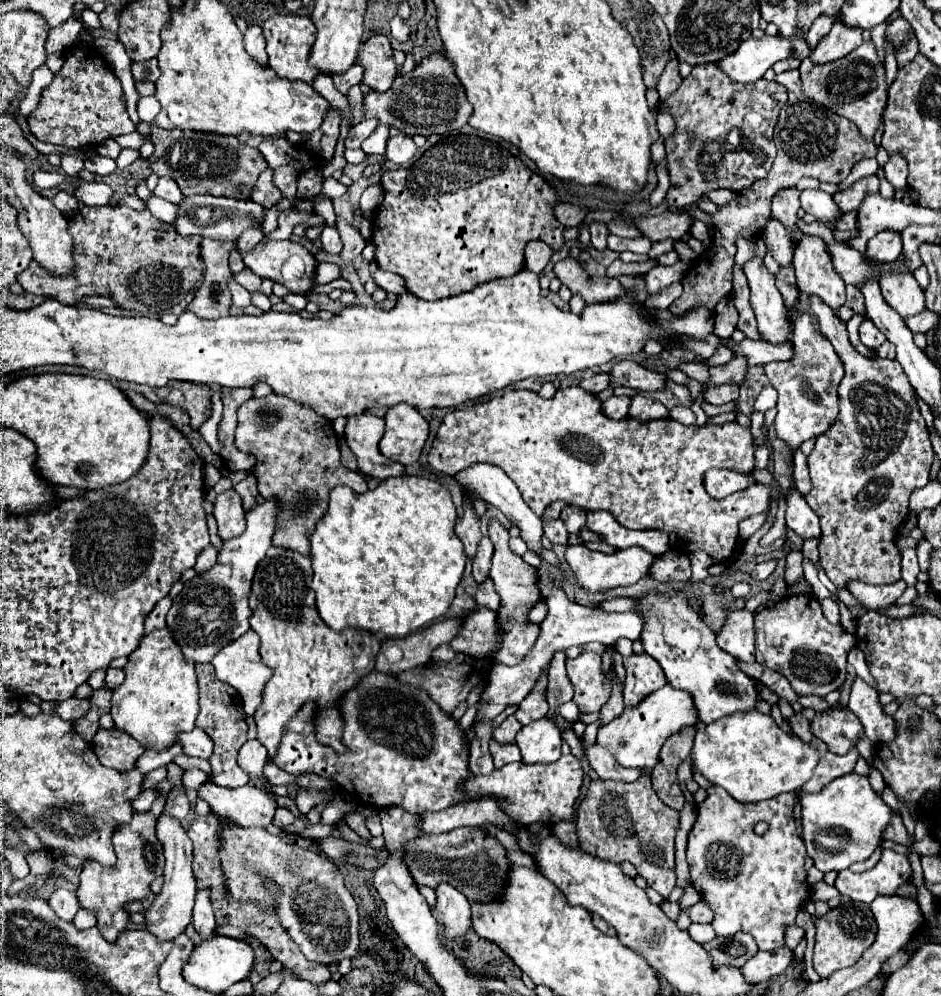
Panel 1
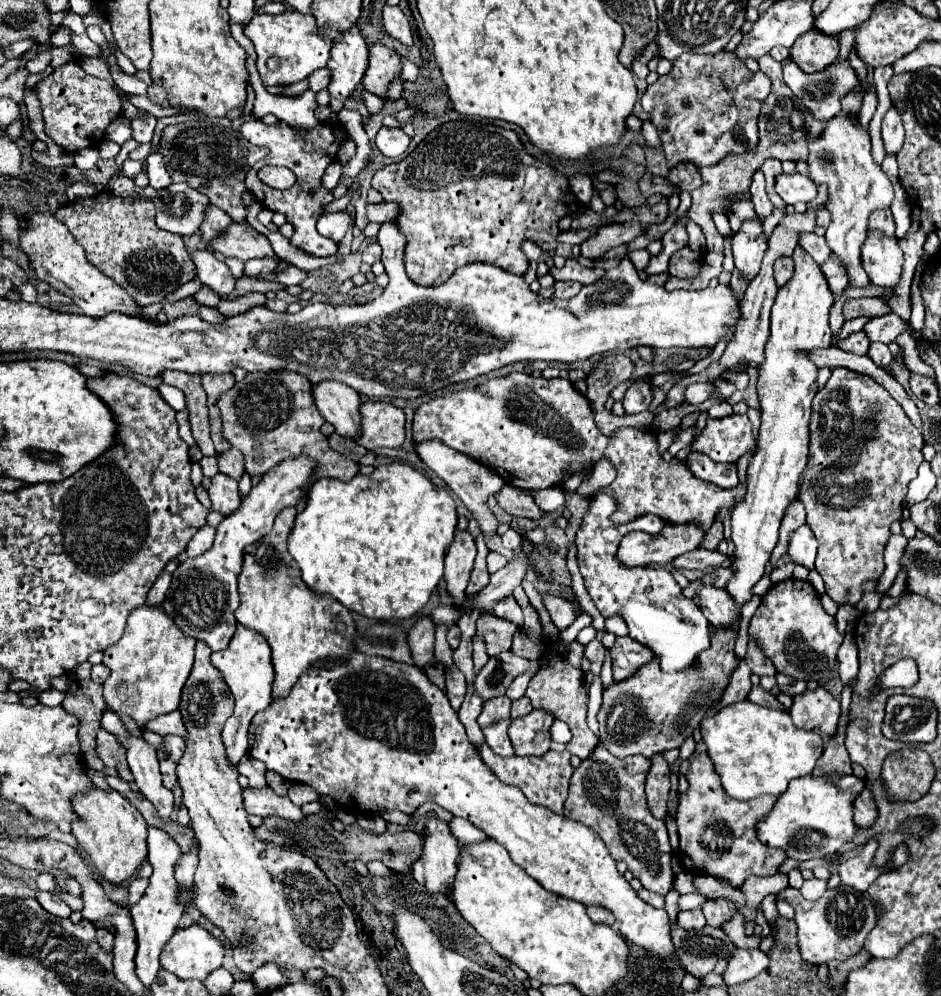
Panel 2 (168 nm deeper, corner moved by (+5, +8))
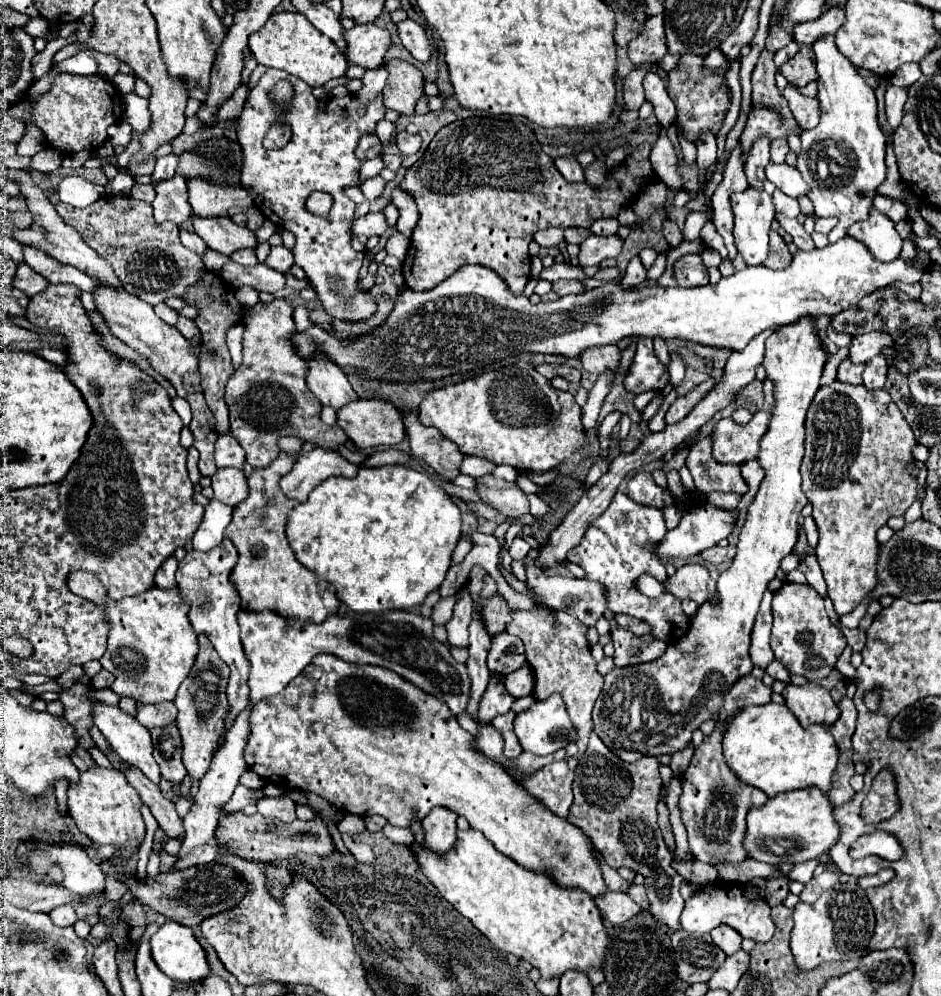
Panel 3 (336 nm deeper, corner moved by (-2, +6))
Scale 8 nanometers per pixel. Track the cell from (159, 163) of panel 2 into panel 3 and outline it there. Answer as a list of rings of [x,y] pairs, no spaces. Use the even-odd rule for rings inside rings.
[[[169,154],[169,156],[161,156],[155,164],[155,172],[153,172],[153,182],[161,182],[167,180],[175,174],[175,168],[179,164],[179,156]]]

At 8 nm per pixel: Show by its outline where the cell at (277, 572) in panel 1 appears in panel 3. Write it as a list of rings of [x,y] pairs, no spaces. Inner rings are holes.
[[[279,438],[279,456],[267,468],[255,468],[249,476],[249,496],[233,508],[233,520],[225,530],[239,552],[239,562],[231,570],[231,582],[239,590],[241,608],[245,610],[275,610],[283,616],[293,616],[299,622],[323,622],[329,614],[337,614],[339,600],[331,584],[319,584],[319,578],[295,558],[287,536],[287,512],[297,506],[297,500],[287,498],[279,490],[279,480],[291,472],[299,450],[305,442],[299,438]]]

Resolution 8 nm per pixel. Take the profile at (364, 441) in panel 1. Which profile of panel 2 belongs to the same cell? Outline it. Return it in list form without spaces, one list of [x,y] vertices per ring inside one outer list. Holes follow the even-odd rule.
[[[322,380],[314,386],[316,406],[326,422],[334,424],[336,434],[356,440],[360,436],[360,394],[336,380]]]

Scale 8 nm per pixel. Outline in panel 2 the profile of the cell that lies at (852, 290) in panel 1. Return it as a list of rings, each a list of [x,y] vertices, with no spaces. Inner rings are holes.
[[[852,298],[852,300],[844,302],[844,318],[846,320],[858,318],[858,316],[876,318],[876,316],[884,316],[888,312],[890,312],[890,308],[886,306],[884,298]]]

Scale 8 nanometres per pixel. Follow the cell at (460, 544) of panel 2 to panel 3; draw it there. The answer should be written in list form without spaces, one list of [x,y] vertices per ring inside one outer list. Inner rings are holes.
[[[459,590],[457,592],[457,602],[455,602],[455,610],[453,610],[453,618],[445,624],[447,628],[447,642],[449,646],[459,646],[459,648],[467,648],[469,646],[469,624],[473,620],[471,612],[471,598],[467,590]]]

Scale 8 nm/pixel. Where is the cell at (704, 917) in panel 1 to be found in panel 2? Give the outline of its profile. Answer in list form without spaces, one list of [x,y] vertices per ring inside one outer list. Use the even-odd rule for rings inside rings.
[[[726,898],[708,900],[708,902],[702,904],[702,912],[706,916],[706,922],[710,926],[718,926],[718,928],[732,918],[732,914],[736,912],[736,908],[738,906],[732,900],[726,900]]]

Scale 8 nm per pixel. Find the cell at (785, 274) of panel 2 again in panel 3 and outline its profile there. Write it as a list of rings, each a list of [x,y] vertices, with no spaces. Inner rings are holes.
[[[771,230],[769,256],[767,256],[767,262],[763,262],[763,264],[767,264],[769,268],[775,268],[775,270],[783,270],[791,264],[791,258],[793,258],[793,254],[787,250],[787,244],[783,242],[783,238],[775,230]]]

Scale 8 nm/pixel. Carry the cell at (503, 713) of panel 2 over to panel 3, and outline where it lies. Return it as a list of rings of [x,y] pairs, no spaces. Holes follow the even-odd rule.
[[[493,674],[491,682],[487,684],[487,690],[483,692],[483,698],[479,700],[479,712],[477,712],[479,720],[489,722],[489,720],[493,720],[499,714],[509,712],[513,700],[515,698],[505,690],[503,680],[497,680],[495,674]]]

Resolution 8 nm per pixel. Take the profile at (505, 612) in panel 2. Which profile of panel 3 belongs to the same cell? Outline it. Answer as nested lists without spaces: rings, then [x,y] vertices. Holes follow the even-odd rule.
[[[545,608],[515,610],[513,622],[507,626],[509,634],[523,640],[527,652],[527,664],[533,668],[533,678],[535,678],[533,696],[539,700],[549,698],[553,692],[563,696],[571,722],[579,734],[577,746],[581,754],[585,752],[589,734],[593,730],[591,710],[603,688],[603,676],[597,672],[597,662],[589,652],[587,630],[589,626],[583,626],[583,622],[575,620],[575,616]]]

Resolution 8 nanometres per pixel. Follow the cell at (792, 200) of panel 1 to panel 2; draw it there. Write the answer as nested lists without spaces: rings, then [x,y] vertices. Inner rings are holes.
[[[774,158],[766,160],[764,166],[762,166],[762,172],[764,172],[764,176],[766,176],[766,188],[772,190],[772,188],[776,186],[776,176],[782,174],[782,164],[780,164],[780,160],[774,160]]]

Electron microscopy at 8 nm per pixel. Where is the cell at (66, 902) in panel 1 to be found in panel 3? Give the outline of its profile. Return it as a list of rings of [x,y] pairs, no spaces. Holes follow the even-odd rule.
[[[59,906],[59,908],[51,910],[49,916],[51,916],[51,920],[53,920],[55,926],[73,926],[77,922],[73,906]]]

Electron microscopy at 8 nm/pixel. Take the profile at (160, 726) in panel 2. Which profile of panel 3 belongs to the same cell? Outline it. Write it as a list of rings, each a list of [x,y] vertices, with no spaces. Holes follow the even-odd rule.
[[[161,702],[161,704],[151,704],[151,706],[137,704],[137,720],[147,728],[167,726],[175,722],[175,716],[177,716],[177,708],[173,706],[173,702]]]

